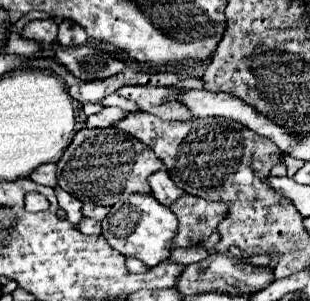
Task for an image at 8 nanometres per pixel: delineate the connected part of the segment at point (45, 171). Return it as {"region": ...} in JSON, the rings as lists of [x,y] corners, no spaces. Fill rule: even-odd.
{"region":[[[45,164],[45,166],[41,166],[41,168],[35,168],[35,170],[31,172],[31,180],[37,182],[37,184],[45,184],[45,186],[55,188],[55,186],[57,186],[55,170],[57,170],[55,164]]]}

